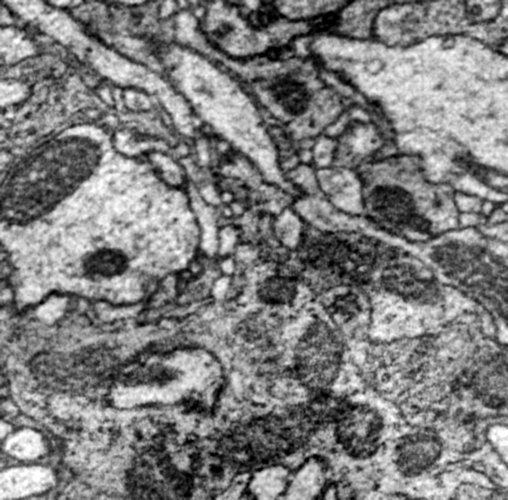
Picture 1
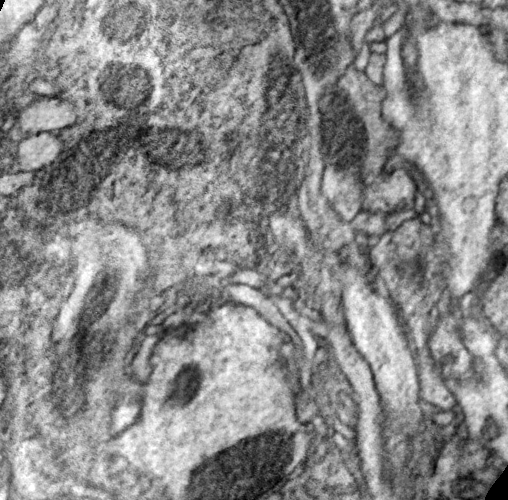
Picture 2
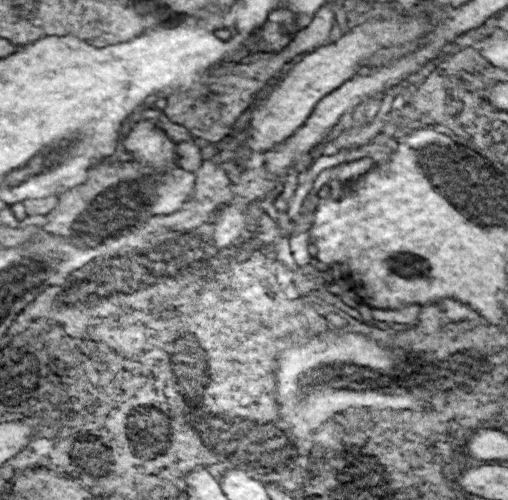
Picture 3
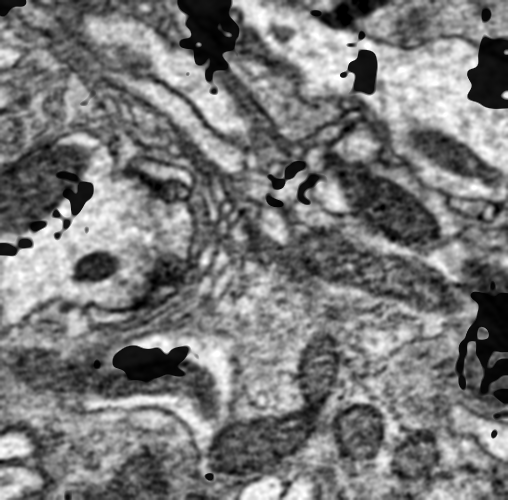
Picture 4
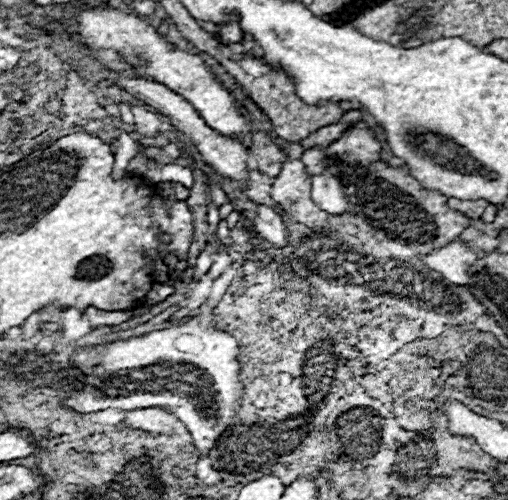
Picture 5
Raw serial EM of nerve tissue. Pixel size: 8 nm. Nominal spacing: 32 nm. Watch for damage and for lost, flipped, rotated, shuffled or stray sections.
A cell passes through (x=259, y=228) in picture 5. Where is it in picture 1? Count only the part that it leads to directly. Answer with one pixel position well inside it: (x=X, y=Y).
(x=287, y=228)

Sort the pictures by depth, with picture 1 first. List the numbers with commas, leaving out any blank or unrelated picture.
1, 2, 3, 4, 5

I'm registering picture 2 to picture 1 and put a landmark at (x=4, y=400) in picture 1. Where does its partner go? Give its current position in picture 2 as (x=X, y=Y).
(x=23, y=426)

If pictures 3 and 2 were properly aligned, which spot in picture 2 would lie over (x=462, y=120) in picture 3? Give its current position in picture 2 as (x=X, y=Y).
(x=298, y=491)

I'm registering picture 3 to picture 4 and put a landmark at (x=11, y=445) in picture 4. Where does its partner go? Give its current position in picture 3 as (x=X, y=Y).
(x=496, y=445)

